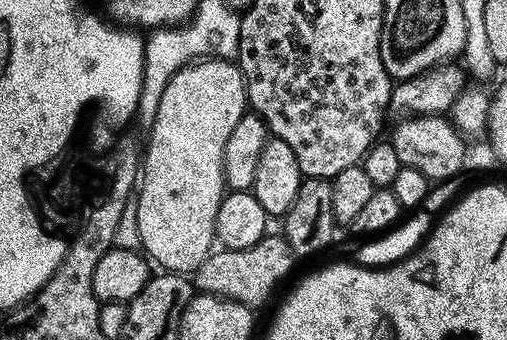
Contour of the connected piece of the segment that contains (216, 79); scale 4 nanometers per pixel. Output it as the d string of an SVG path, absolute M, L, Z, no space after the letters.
M204 59L201 61L193 62L188 65L186 68L183 68L182 71L176 72L174 76L171 77L170 83L166 85L166 90L162 93L162 99L158 103L158 111L154 115L154 119L152 120L152 124L150 126L150 132L152 132L152 138L148 141L148 151L146 147L146 156L142 161L142 176L138 181L138 192L135 194L134 200L136 206L138 207L138 235L140 236L140 244L142 246L143 252L147 254L149 258L153 262L156 261L160 264L159 268L161 270L167 271L169 273L182 273L185 275L191 274L198 266L203 263L205 259L207 259L208 254L213 252L214 244L215 244L215 233L216 233L216 221L218 215L218 207L221 206L222 201L226 196L226 186L224 184L224 152L226 151L226 139L230 139L230 131L234 131L234 127L238 127L238 123L242 120L246 112L246 90L244 88L244 76L240 73L239 64L233 63L228 59Z

